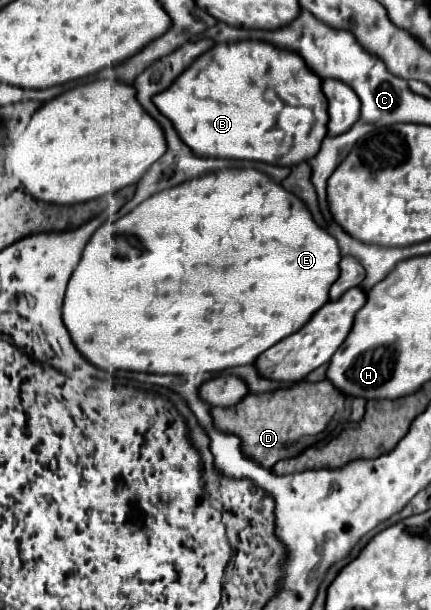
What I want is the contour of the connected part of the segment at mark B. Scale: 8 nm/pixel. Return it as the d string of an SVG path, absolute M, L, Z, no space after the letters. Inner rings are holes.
M266 41L214 45L152 101L200 157L252 159L292 167L312 159L328 133L322 79L298 53Z

